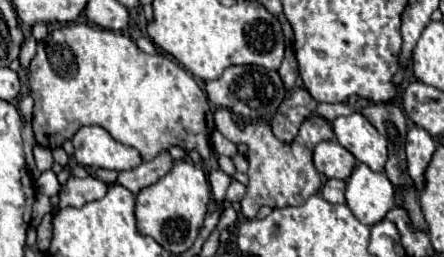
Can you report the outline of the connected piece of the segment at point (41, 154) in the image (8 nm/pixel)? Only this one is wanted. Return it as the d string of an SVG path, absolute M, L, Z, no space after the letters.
M34 146L34 160L36 160L36 168L40 172L46 172L52 168L52 152L48 148L42 148L42 146Z

